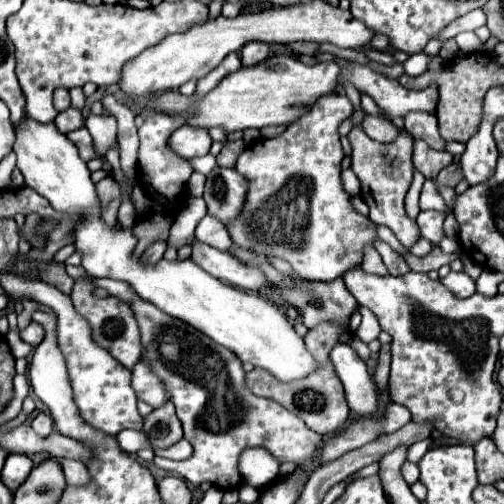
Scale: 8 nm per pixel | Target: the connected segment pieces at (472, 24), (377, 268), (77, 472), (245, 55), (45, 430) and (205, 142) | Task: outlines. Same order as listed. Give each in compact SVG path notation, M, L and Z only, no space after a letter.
M475 9L475 11L469 11L467 15L461 15L461 19L451 21L443 31L439 31L439 35L435 35L435 39L447 41L461 31L475 31L481 25L485 25L485 13L481 9Z
M371 245L365 247L361 267L363 267L363 271L373 273L373 275L389 275L389 273L387 273L387 267L385 267L383 261L381 261L381 255L379 255L379 253L375 251L375 247L371 247Z
M51 457L51 459L61 465L63 475L69 485L85 485L89 481L89 473L83 463L75 461L75 459L63 459L63 457Z
M251 41L241 49L241 63L243 65L255 65L261 63L269 55L269 47L259 41Z
M37 413L37 417L31 421L31 427L35 429L37 435L47 437L53 431L53 419L47 413Z
M179 127L177 131L171 133L167 145L183 159L193 159L209 153L211 147L211 137L207 129L195 129L195 127Z

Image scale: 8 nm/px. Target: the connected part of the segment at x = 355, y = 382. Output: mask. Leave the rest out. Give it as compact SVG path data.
M339 343L331 351L331 361L343 383L345 399L353 415L375 417L379 411L377 387L355 349L347 343Z

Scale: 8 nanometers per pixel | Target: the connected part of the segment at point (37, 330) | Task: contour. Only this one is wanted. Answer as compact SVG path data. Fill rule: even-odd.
M31 323L31 325L25 327L19 335L21 335L21 339L23 339L25 343L29 343L31 347L37 347L37 345L43 341L43 327L37 325L37 323Z

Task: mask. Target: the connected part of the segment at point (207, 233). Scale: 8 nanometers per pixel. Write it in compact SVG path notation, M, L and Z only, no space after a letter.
M205 215L199 221L199 225L195 229L195 237L199 241L215 247L215 249L221 249L221 251L227 251L233 245L233 241L229 237L229 231L221 223L217 223L215 217L211 217L211 215Z

